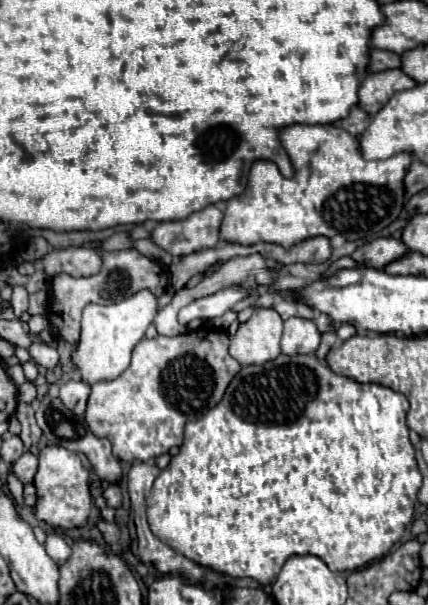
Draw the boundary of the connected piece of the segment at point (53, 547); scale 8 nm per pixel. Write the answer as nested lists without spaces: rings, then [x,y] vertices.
[[[48,534],[48,536],[46,536],[44,548],[46,548],[46,552],[50,554],[50,558],[52,558],[58,566],[62,566],[62,564],[68,560],[68,556],[70,556],[70,546],[68,546],[60,536],[56,536],[56,534]]]

